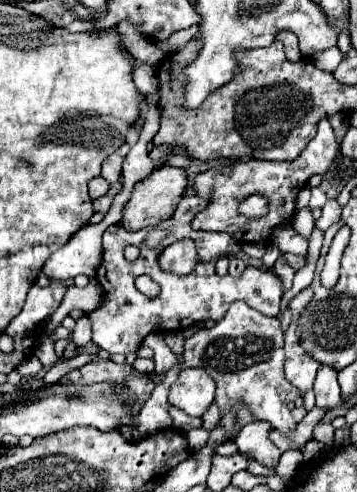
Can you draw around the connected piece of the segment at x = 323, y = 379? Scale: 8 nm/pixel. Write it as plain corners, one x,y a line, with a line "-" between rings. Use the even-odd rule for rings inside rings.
321,365
315,377
315,385
313,385
315,397
317,397
317,407
319,409
333,409
341,403
341,391
339,391
339,383
337,383
337,371
333,367

